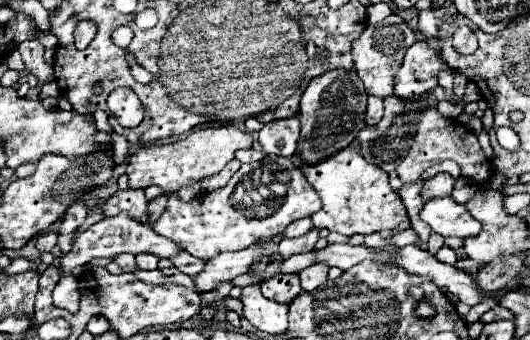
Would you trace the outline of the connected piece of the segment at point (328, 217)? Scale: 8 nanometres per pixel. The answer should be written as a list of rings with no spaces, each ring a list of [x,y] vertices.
[[[359,146],[343,148],[319,164],[305,164],[301,160],[297,160],[297,164],[323,202],[323,208],[311,216],[315,228],[327,228],[345,236],[409,228],[409,216],[399,194],[389,186],[387,172],[379,166],[369,164],[363,158]]]

